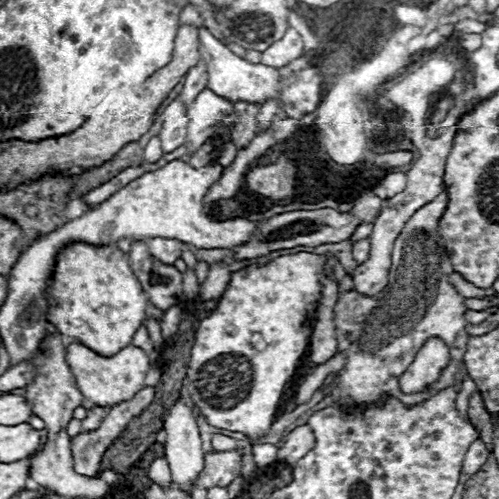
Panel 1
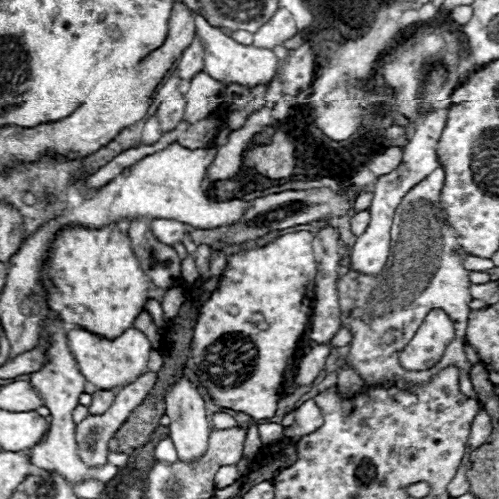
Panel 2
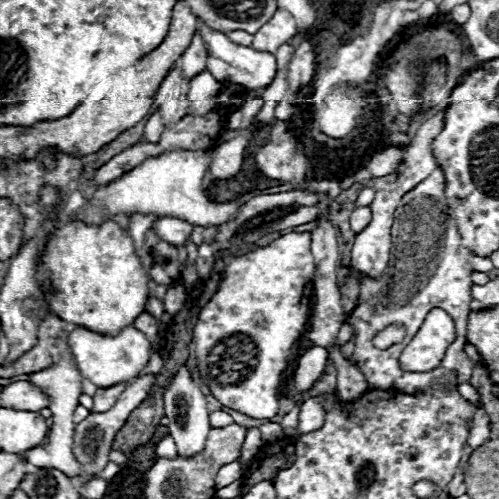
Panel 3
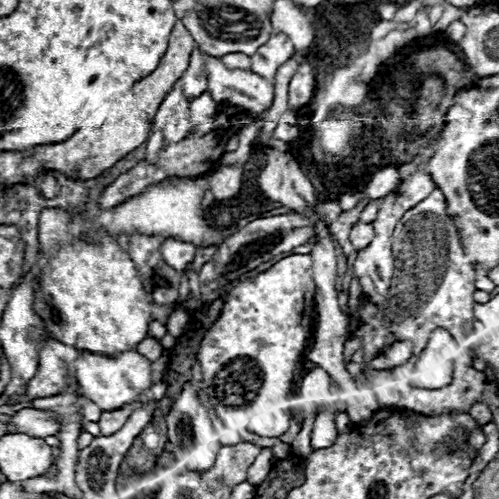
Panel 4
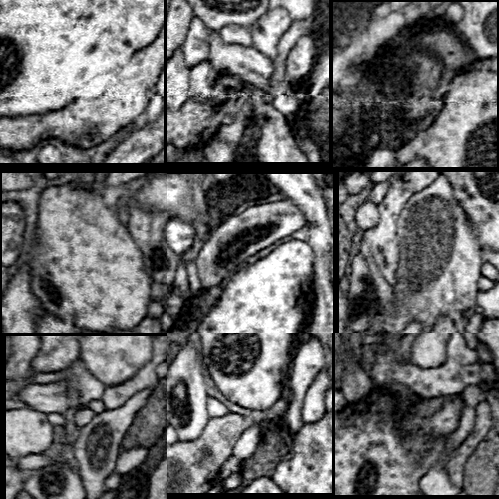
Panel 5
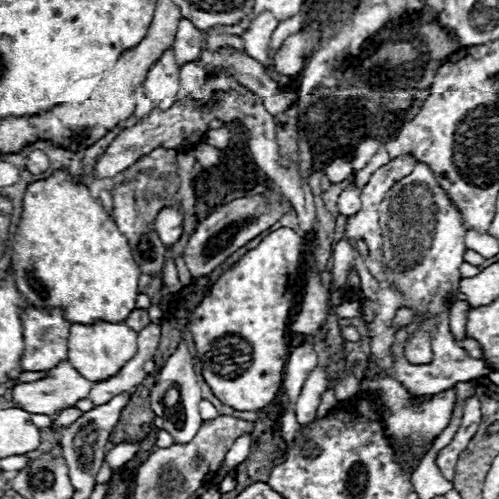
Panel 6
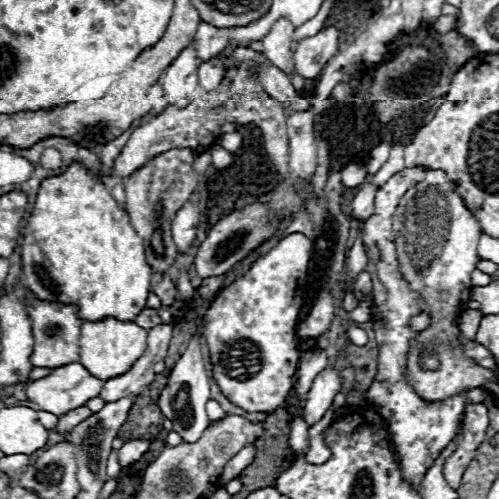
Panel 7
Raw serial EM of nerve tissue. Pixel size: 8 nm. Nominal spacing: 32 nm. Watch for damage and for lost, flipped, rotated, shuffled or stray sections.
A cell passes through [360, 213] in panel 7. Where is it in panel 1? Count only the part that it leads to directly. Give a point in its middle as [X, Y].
[362, 250]

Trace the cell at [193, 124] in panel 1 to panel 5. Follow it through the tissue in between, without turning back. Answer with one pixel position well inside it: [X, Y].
[204, 78]

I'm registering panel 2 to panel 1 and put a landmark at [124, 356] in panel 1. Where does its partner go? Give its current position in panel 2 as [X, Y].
[126, 340]

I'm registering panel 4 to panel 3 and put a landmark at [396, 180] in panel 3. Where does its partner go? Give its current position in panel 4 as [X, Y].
[396, 200]

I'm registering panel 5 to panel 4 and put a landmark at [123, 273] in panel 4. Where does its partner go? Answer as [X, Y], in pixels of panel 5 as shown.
[124, 254]

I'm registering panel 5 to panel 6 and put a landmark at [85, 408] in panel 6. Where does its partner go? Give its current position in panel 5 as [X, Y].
[99, 410]

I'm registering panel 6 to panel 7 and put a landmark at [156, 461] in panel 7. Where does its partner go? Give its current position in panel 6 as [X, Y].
[149, 460]

